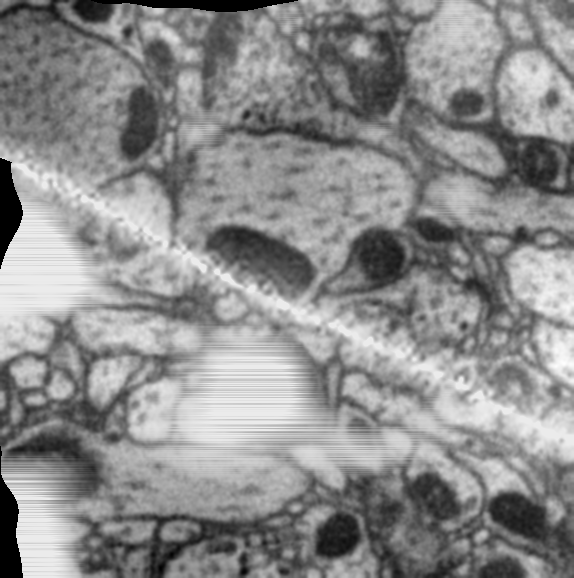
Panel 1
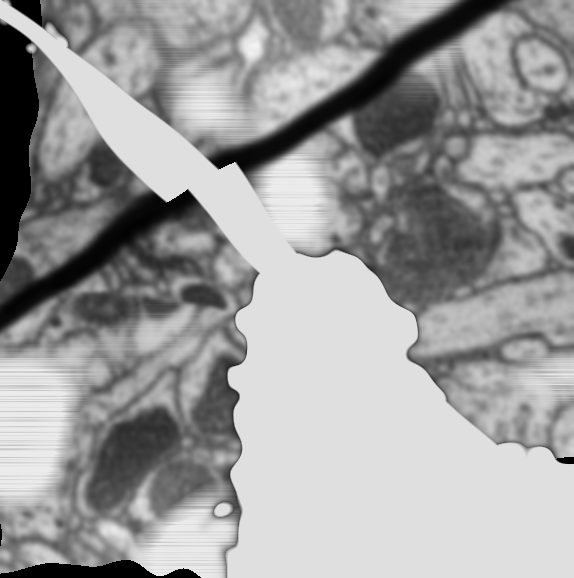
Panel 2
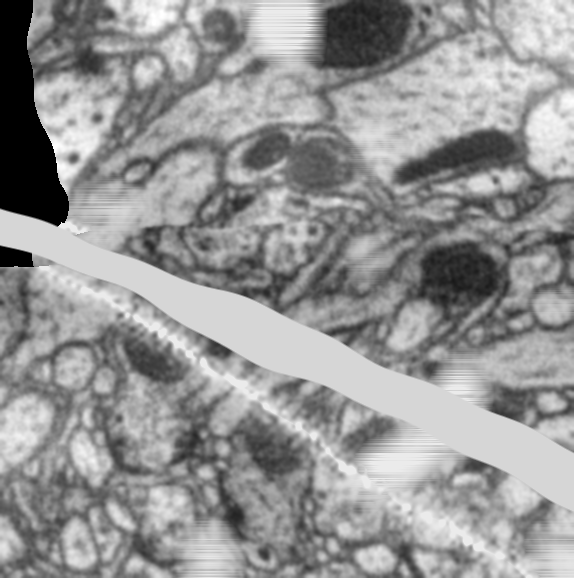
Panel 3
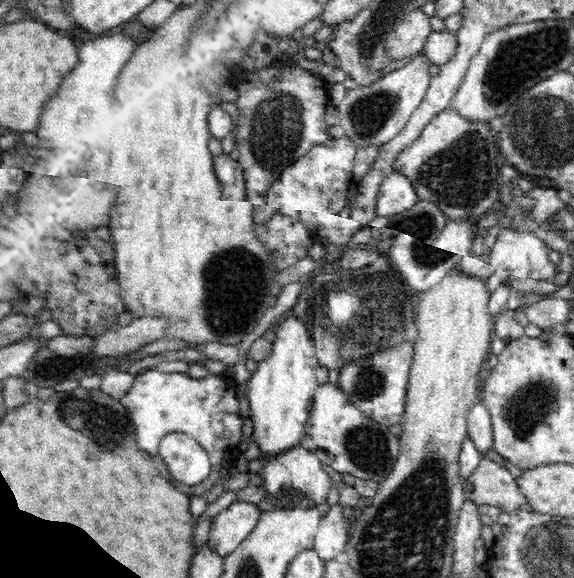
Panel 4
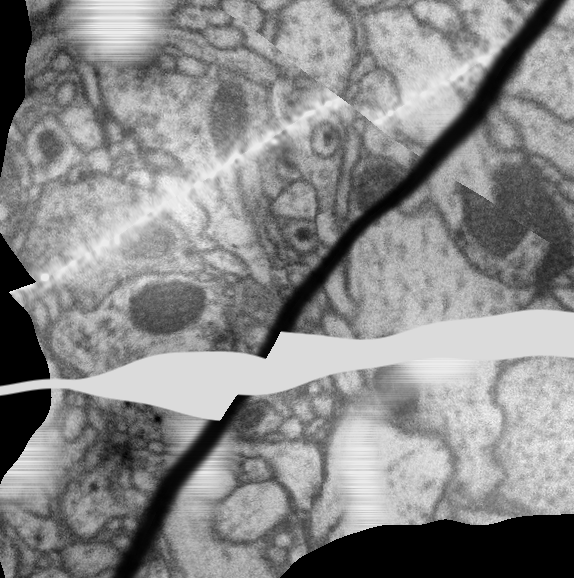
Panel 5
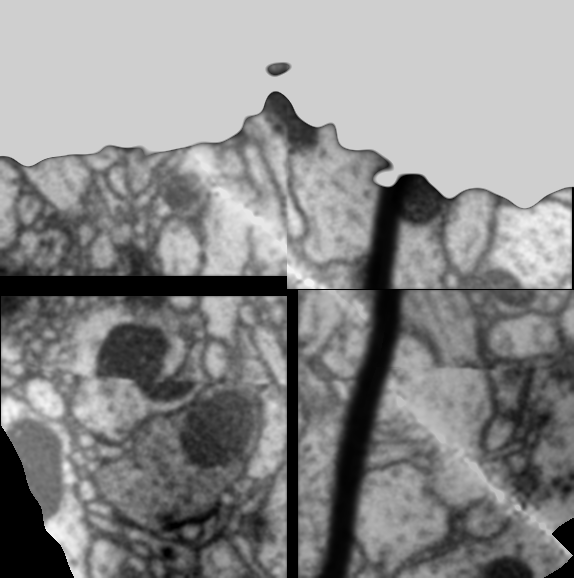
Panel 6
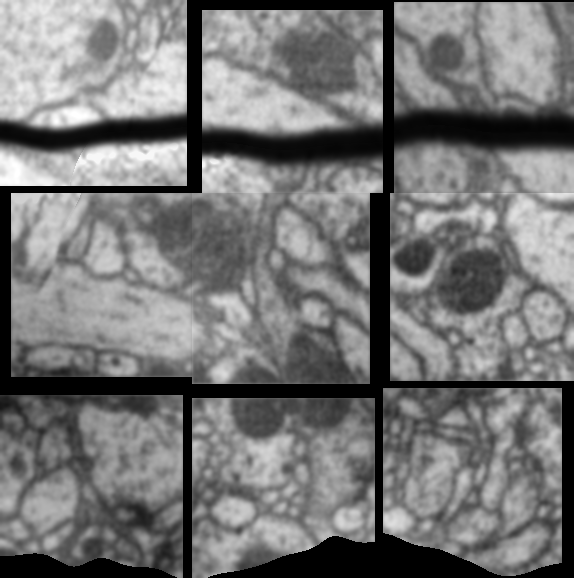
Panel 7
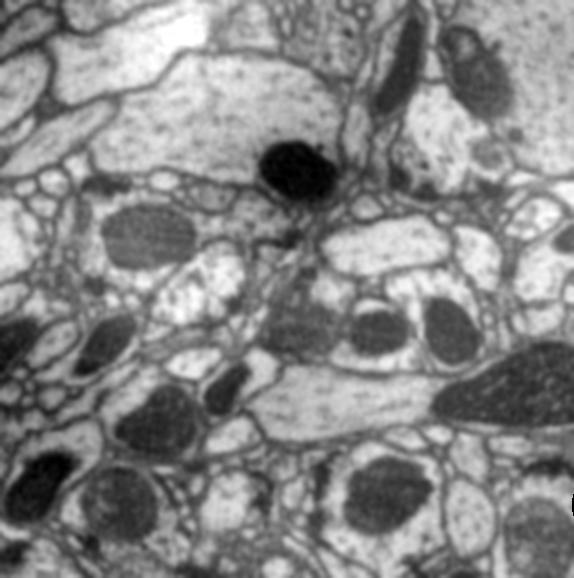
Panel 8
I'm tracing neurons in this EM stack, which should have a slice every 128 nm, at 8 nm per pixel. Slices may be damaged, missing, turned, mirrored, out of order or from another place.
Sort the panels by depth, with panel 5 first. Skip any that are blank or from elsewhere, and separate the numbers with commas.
5, 6, 3, 7, 1, 2, 4, 8

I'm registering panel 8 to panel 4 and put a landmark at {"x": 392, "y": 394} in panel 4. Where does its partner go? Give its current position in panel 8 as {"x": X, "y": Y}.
{"x": 397, "y": 353}

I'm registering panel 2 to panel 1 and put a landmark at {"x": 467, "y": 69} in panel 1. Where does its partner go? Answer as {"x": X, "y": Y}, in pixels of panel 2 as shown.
{"x": 191, "y": 1}

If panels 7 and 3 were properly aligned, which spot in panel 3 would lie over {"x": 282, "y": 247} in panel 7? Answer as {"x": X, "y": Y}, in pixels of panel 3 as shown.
{"x": 352, "y": 283}

